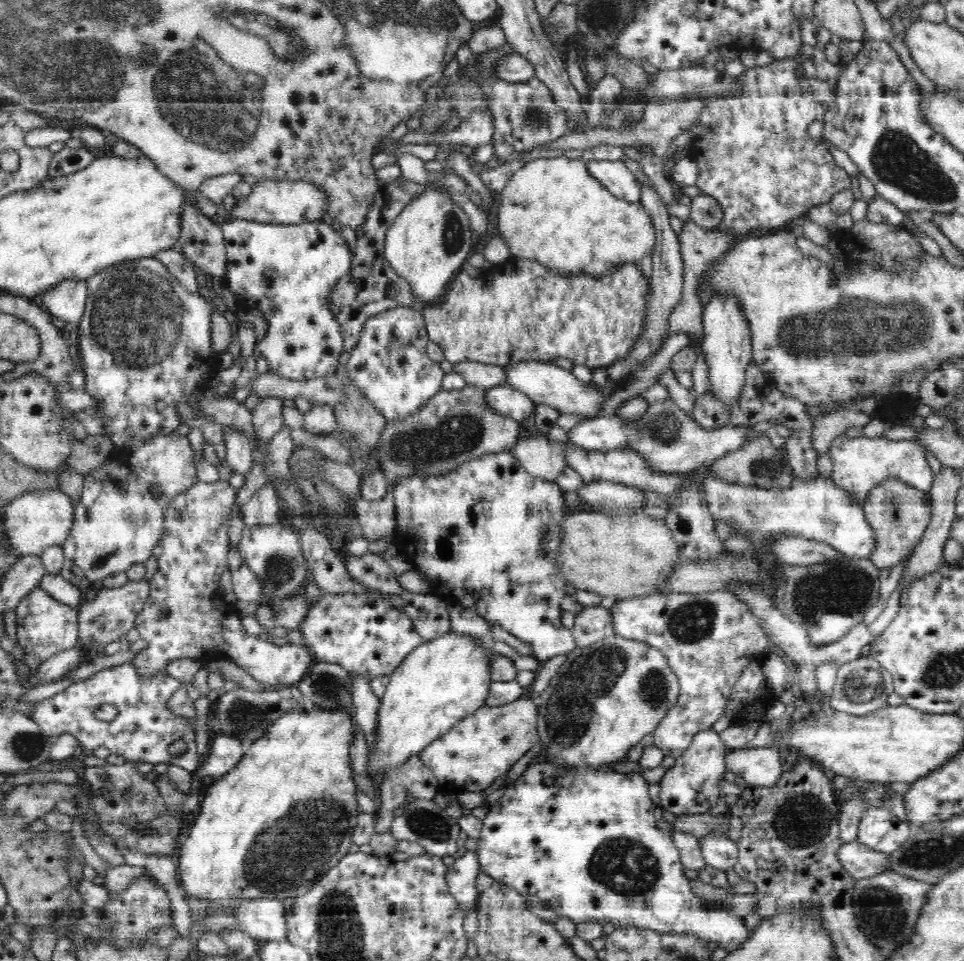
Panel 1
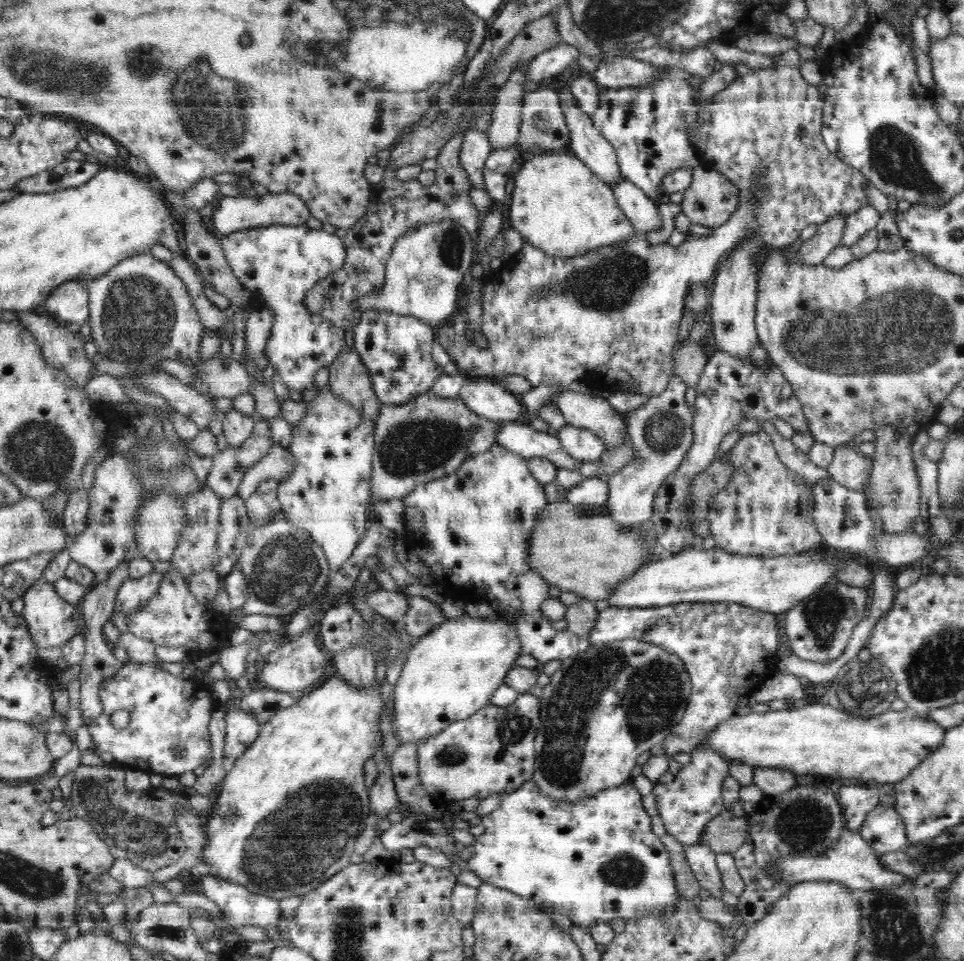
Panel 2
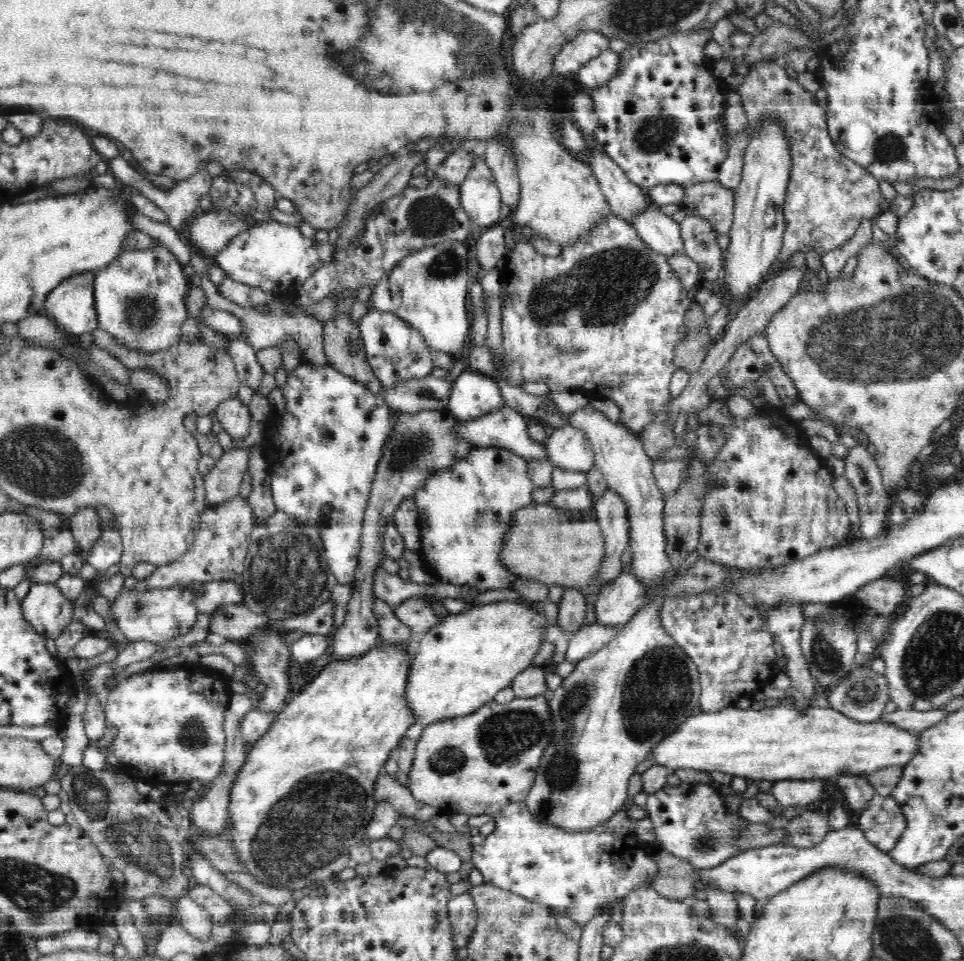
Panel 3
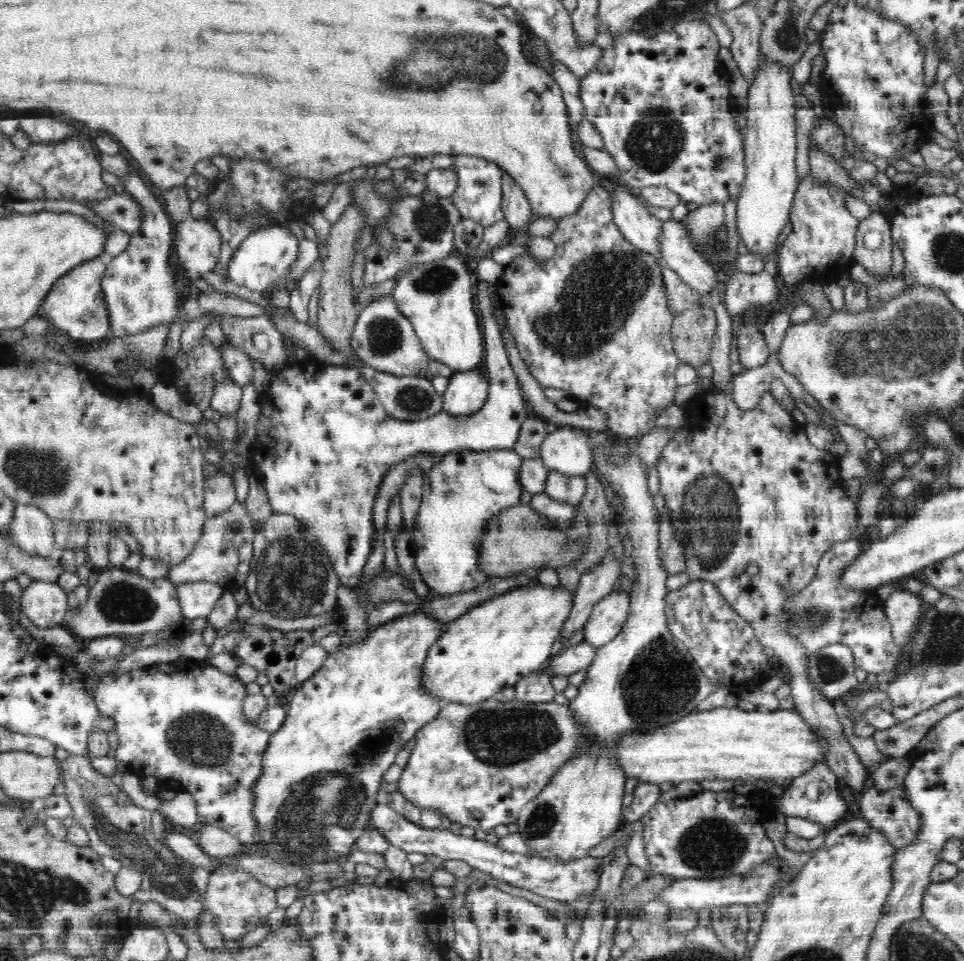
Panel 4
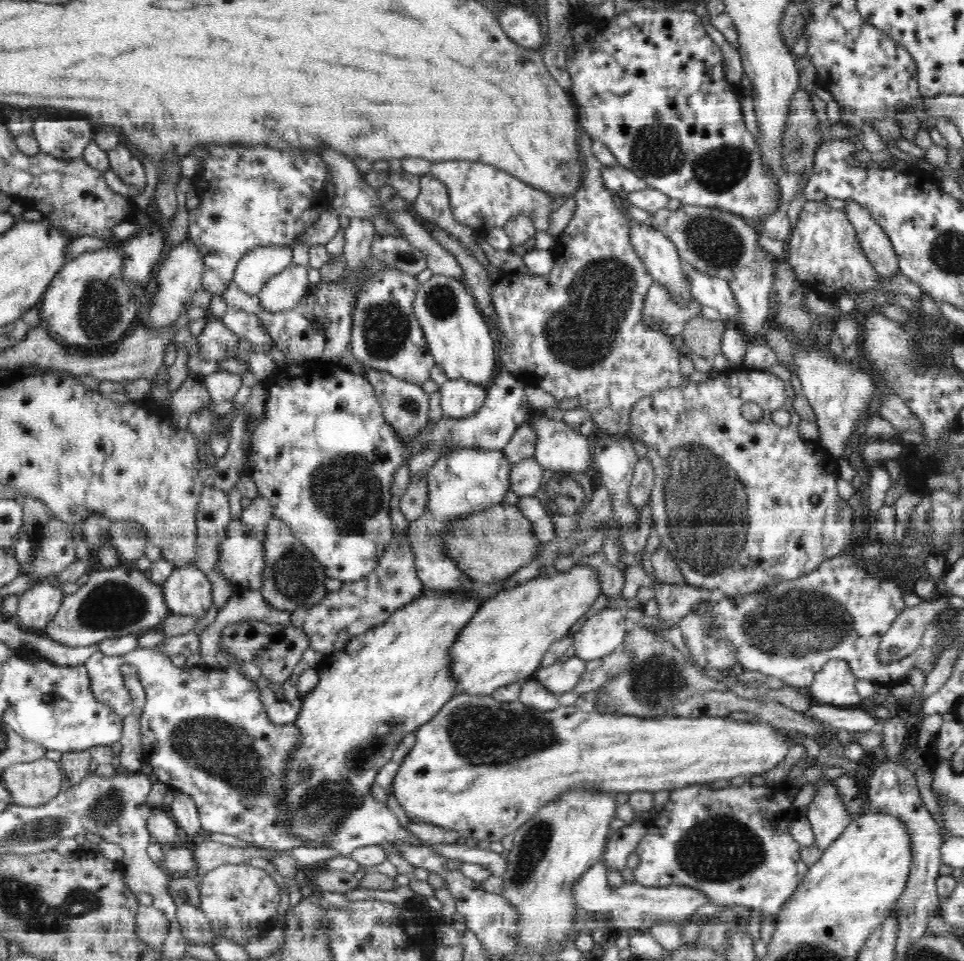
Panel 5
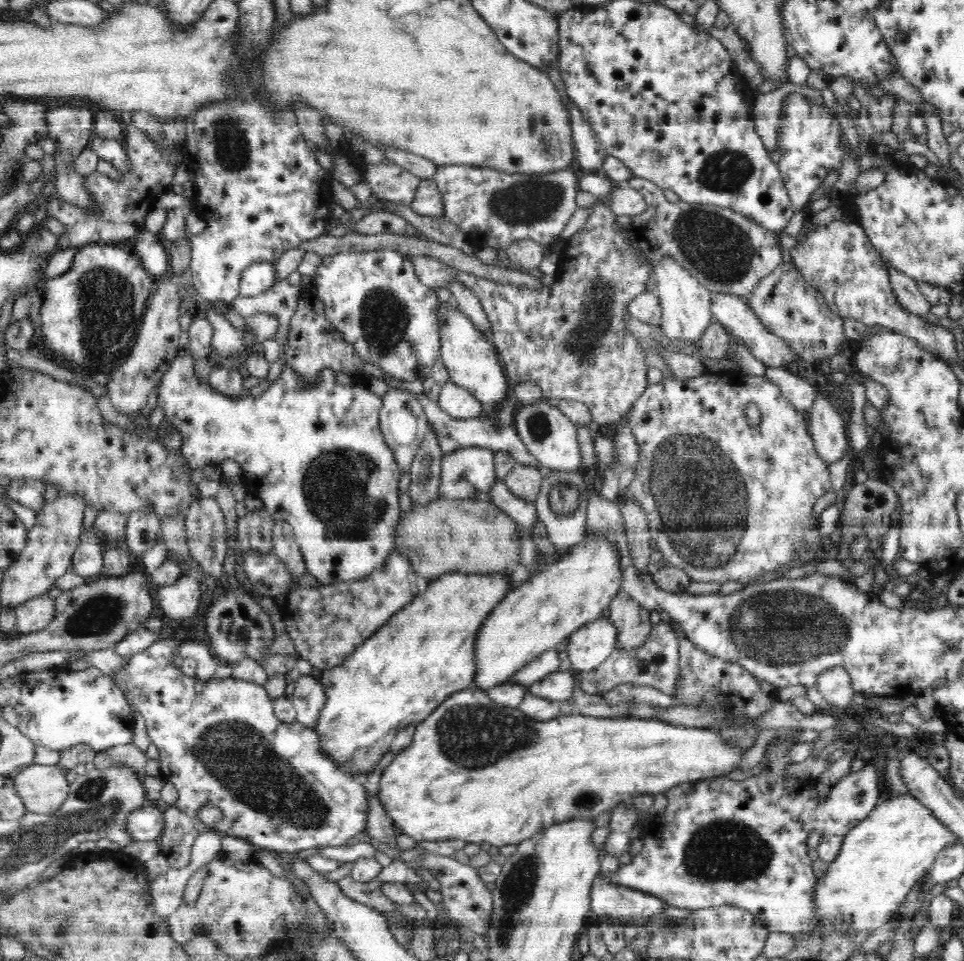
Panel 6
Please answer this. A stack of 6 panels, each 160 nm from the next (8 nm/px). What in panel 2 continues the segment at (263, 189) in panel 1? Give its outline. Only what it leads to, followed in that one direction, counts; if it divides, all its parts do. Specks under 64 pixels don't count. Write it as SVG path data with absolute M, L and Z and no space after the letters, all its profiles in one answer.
M280 192L280 194L266 194L259 199L247 197L223 197L220 199L216 210L211 216L214 224L214 234L222 238L228 233L249 228L265 227L272 224L304 225L310 218L310 209L300 196L292 192Z

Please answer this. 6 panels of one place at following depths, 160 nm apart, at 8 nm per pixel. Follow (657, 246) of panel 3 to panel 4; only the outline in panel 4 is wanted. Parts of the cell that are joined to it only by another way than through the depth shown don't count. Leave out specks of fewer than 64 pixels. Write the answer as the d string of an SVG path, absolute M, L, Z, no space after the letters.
M673 218L664 221L657 243L662 265L676 271L682 281L701 295L724 282L723 272L716 271L714 265L696 248L683 222Z

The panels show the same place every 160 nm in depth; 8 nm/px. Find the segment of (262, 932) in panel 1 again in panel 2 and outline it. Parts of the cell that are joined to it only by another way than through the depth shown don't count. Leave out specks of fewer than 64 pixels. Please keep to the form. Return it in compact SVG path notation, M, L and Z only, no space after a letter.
M202 872L203 893L213 900L230 926L259 926L266 929L281 920L280 901L250 892L244 886Z

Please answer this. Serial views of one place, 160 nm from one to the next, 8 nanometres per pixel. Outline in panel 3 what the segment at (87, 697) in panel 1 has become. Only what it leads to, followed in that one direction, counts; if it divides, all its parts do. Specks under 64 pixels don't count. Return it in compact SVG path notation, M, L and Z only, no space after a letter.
M197 663L192 666L177 669L160 668L144 672L143 675L133 674L110 690L107 702L103 706L107 726L117 727L117 735L114 740L110 742L110 746L105 749L105 752L114 754L114 756L120 760L119 767L121 771L126 772L135 780L144 779L147 782L154 782L154 774L156 774L156 776L160 776L161 774L168 780L168 782L172 782L172 784L189 784L192 780L194 780L194 778L196 778L196 780L199 780L202 783L202 786L210 788L211 782L216 778L216 775L219 775L224 762L225 730L223 729L223 720L232 695L230 690L229 682L223 675L210 671L209 669L205 669Z

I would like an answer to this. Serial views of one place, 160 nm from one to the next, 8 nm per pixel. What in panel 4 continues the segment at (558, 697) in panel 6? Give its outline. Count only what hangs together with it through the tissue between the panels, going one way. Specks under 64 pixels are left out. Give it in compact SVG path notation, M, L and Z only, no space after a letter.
M582 640L575 646L566 644L561 653L551 656L543 671L551 678L556 675L572 676L574 672L586 670L594 662L597 650Z

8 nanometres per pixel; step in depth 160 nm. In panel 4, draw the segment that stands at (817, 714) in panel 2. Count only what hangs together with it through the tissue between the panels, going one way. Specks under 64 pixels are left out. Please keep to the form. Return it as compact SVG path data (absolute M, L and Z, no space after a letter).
M717 707L711 710L694 711L684 718L658 728L652 734L622 734L618 736L618 765L624 769L626 778L637 778L640 783L671 782L678 784L689 780L733 780L742 778L746 782L756 779L795 779L812 769L814 764L825 762L824 745L804 717L794 709L740 710L737 707Z

